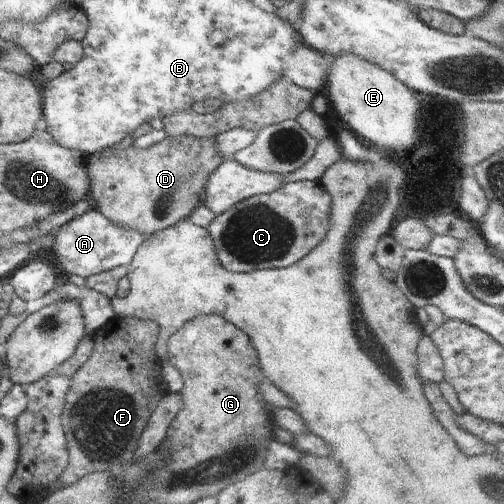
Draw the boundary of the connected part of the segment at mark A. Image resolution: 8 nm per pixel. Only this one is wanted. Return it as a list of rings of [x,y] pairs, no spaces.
[[[92,204],[85,207],[80,216],[73,218],[53,232],[50,237],[51,248],[58,258],[57,262],[62,264],[62,268],[68,274],[77,274],[84,279],[122,265],[127,266],[134,258],[138,247],[147,238],[132,229],[114,224]]]

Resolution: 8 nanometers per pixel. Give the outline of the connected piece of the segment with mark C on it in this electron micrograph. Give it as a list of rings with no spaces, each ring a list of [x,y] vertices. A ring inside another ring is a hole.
[[[317,181],[284,183],[268,194],[238,201],[208,226],[219,263],[234,272],[284,268],[316,248],[329,229],[331,196]]]

